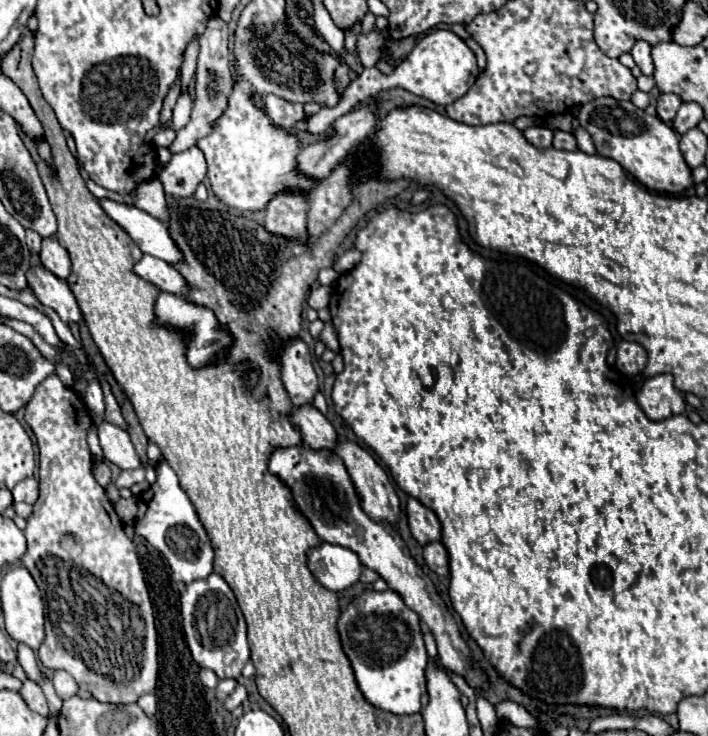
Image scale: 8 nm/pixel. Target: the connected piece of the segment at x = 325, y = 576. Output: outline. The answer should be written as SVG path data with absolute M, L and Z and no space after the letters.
M322 543L308 553L308 567L312 575L330 591L344 591L352 587L362 573L362 563L354 551Z

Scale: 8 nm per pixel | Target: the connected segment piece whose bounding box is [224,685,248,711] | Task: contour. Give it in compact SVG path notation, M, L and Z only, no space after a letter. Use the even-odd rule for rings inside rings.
M238 685L238 687L234 689L234 693L224 701L224 705L226 705L226 709L228 709L228 711L234 711L234 709L236 709L244 699L247 699L247 697L247 690L244 689L242 685Z

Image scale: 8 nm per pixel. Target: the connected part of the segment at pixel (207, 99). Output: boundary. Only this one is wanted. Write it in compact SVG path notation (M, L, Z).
M216 15L208 21L208 27L204 35L198 39L200 55L198 55L198 67L196 67L196 85L194 85L194 105L190 123L178 131L176 141L170 145L172 153L180 153L188 147L192 147L198 139L212 133L214 123L224 115L228 107L228 97L232 93L232 77L228 69L228 25Z

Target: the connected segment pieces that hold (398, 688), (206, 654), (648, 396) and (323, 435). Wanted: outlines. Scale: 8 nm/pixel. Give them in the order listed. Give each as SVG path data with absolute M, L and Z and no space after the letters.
M366 591L362 597L354 599L346 611L338 619L338 631L342 639L344 653L348 655L358 687L362 695L378 709L390 711L390 713L418 713L420 711L420 699L426 691L426 679L424 679L424 667L428 663L428 653L422 641L420 633L420 619L418 615L406 607L406 603L396 595L394 591Z
M218 573L188 583L180 597L180 611L184 619L184 637L194 661L204 669L212 669L218 679L238 679L250 659L250 647L246 639L246 621L230 585Z
M654 375L644 381L642 389L636 393L636 401L652 421L662 421L672 415L680 415L686 409L682 393L674 387L674 377Z
M314 405L294 409L292 423L296 423L296 427L300 427L302 439L308 447L328 449L328 451L336 449L336 445L338 445L336 429L328 423L328 419Z

